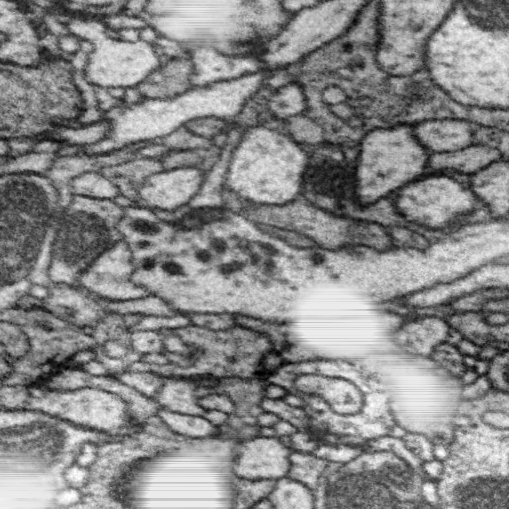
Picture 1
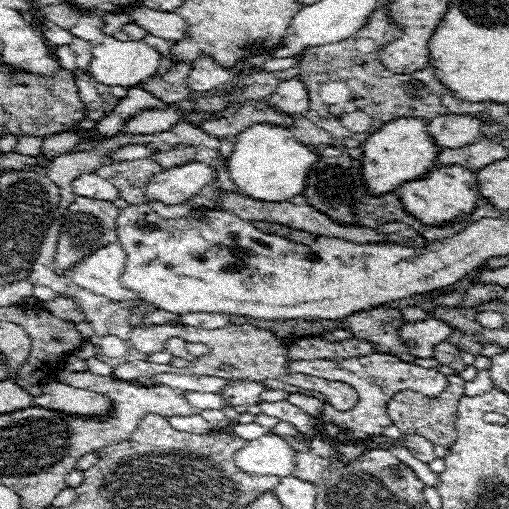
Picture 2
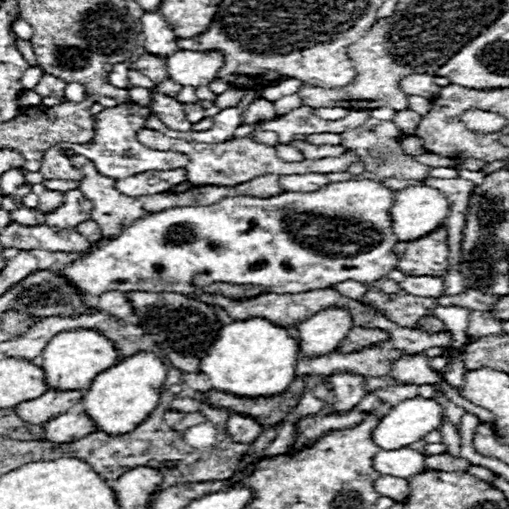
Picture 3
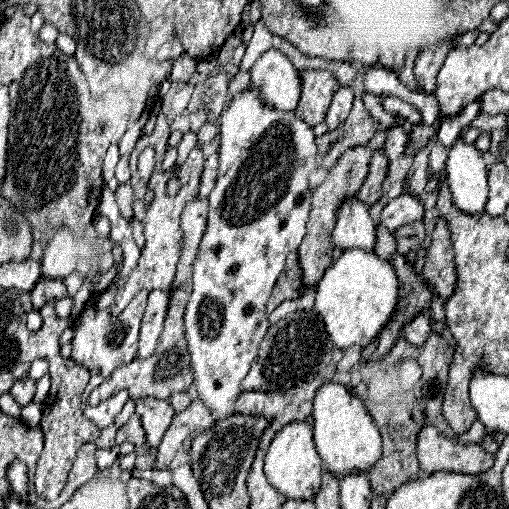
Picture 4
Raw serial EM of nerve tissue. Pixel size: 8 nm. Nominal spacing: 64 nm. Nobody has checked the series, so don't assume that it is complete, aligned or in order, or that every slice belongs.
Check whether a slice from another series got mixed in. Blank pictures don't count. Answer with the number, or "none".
none

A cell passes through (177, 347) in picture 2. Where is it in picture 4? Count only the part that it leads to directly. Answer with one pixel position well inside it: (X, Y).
(187, 142)

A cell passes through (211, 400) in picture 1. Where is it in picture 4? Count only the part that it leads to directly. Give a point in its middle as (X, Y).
(122, 173)

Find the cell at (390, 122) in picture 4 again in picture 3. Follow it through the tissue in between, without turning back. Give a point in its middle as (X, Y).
(429, 323)

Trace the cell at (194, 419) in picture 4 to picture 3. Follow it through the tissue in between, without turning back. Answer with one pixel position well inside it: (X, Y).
(22, 237)

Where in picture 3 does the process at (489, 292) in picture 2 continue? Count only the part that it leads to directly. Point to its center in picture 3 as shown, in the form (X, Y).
(16, 268)

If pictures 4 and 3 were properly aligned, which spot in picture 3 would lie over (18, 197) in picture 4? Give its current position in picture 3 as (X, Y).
(228, 12)

